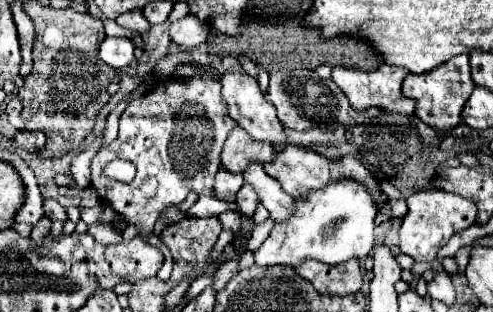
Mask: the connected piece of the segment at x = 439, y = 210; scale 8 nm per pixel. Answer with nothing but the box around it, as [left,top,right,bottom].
[400,188,476,262]

